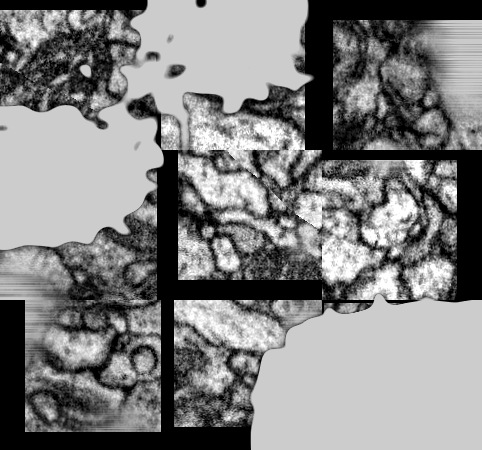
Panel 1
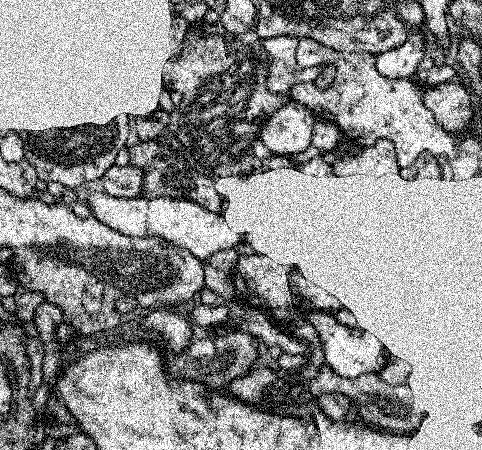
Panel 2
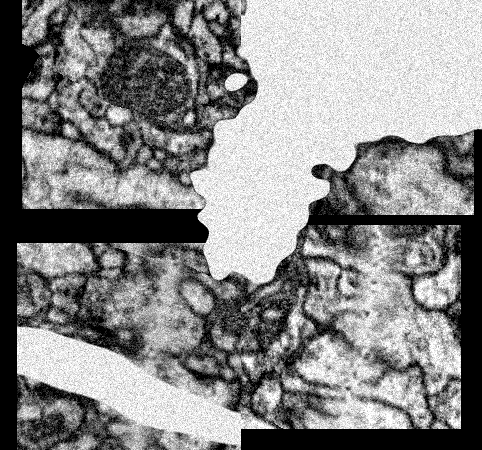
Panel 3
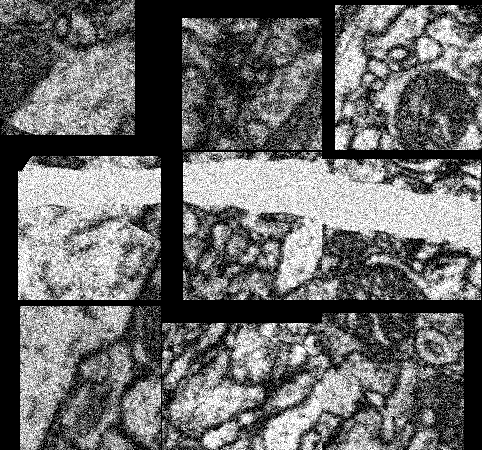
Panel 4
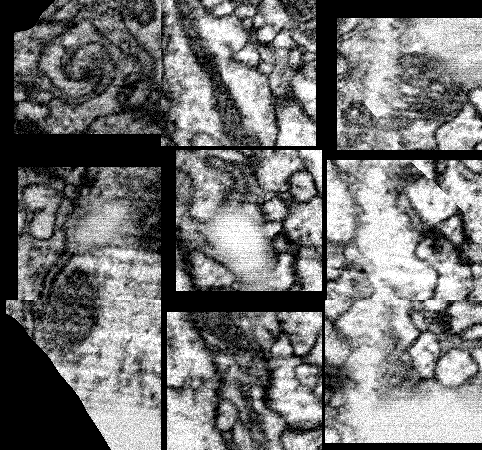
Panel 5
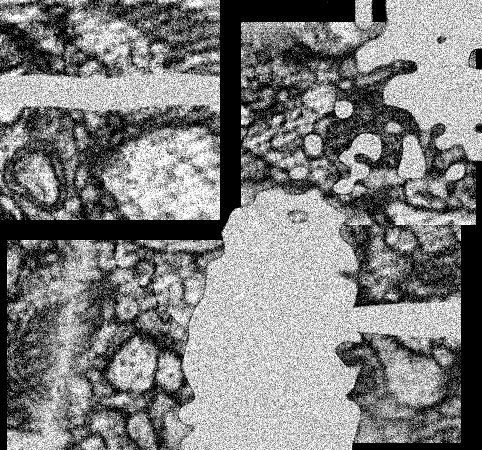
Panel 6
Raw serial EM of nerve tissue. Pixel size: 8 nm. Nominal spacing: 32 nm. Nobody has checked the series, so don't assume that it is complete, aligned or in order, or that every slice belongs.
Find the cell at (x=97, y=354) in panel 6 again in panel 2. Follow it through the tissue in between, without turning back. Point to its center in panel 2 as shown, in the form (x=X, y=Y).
(x=227, y=117)

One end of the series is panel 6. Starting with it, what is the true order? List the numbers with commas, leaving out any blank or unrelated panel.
6, 2, 3, 4, 1, 5

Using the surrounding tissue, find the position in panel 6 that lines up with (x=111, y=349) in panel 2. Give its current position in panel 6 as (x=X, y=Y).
(x=160, y=135)

